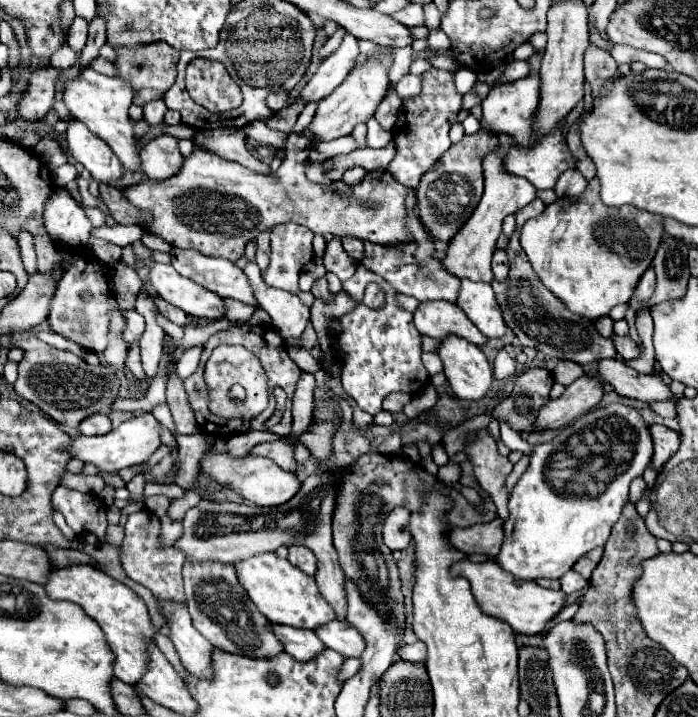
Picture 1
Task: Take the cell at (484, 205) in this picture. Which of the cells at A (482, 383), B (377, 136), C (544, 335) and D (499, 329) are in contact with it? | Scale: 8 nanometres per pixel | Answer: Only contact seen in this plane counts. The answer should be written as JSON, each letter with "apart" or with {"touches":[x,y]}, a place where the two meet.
{"A":"apart","B":"apart","C":{"touches":[525,204]},"D":{"touches":[475,280]}}

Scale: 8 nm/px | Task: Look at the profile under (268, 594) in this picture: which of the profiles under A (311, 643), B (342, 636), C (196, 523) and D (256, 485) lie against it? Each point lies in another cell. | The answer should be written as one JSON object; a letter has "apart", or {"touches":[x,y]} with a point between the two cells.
{"A":{"touches":[293,626]},"B":{"touches":[324,623]},"C":{"touches":[324,598]},"D":"apart"}

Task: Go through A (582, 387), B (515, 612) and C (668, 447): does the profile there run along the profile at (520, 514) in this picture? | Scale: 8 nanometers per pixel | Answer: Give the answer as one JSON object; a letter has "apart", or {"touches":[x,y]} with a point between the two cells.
{"A":{"touches":[578,417]},"B":{"touches":[512,575]},"C":{"touches":[652,443]}}

